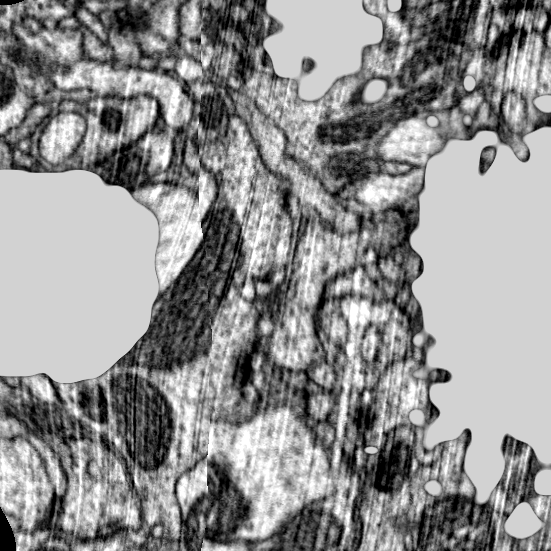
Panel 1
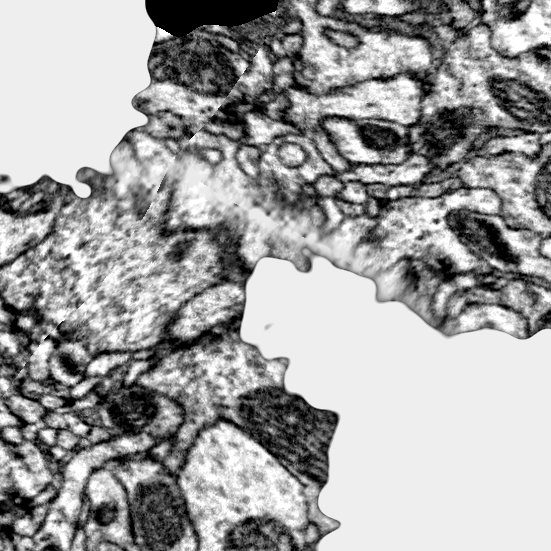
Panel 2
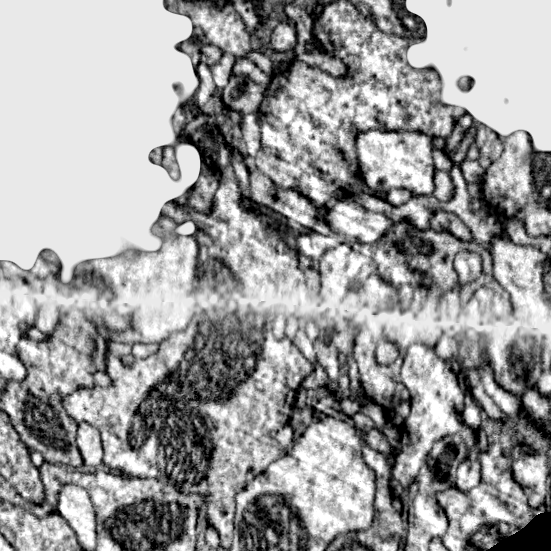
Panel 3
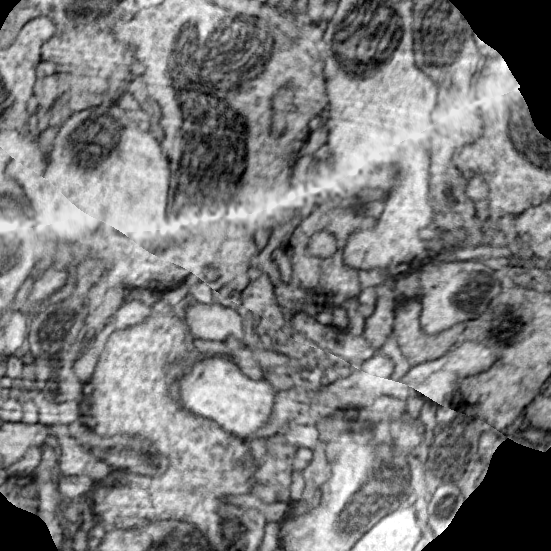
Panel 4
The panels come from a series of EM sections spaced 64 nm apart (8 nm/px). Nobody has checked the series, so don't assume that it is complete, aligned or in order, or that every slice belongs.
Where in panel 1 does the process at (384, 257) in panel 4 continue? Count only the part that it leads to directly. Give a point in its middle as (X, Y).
(403, 396)

